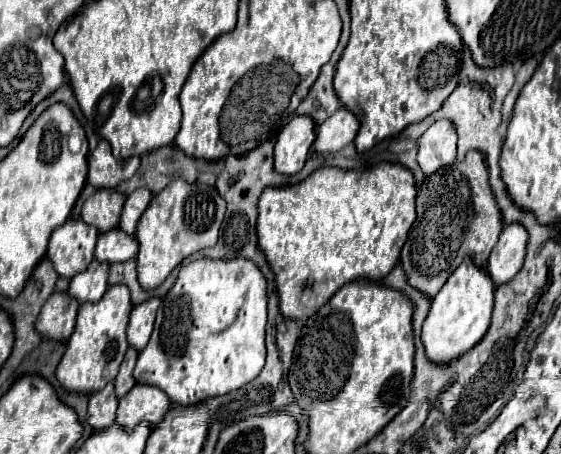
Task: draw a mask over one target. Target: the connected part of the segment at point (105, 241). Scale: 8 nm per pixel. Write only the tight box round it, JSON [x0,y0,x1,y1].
[96,228,138,262]

